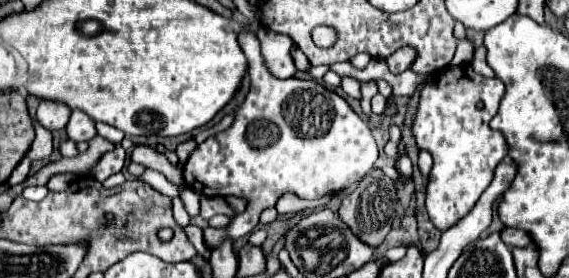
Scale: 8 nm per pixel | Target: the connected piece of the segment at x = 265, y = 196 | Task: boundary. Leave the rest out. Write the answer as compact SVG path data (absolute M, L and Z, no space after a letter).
M241 32L238 43L248 59L250 91L240 105L234 123L226 131L220 131L200 143L184 165L184 181L190 189L204 195L236 195L246 199L248 203L246 211L235 216L228 229L208 226L203 230L205 245L210 249L214 249L224 237L238 239L242 235L248 235L260 221L260 213L266 207L274 207L284 193L294 193L300 199L320 199L338 191L350 191L362 179L362 175L366 175L366 171L374 167L374 161L378 159L378 149L370 127L348 105L344 97L312 79L272 77L264 65L264 59L260 55L260 42L254 33Z

